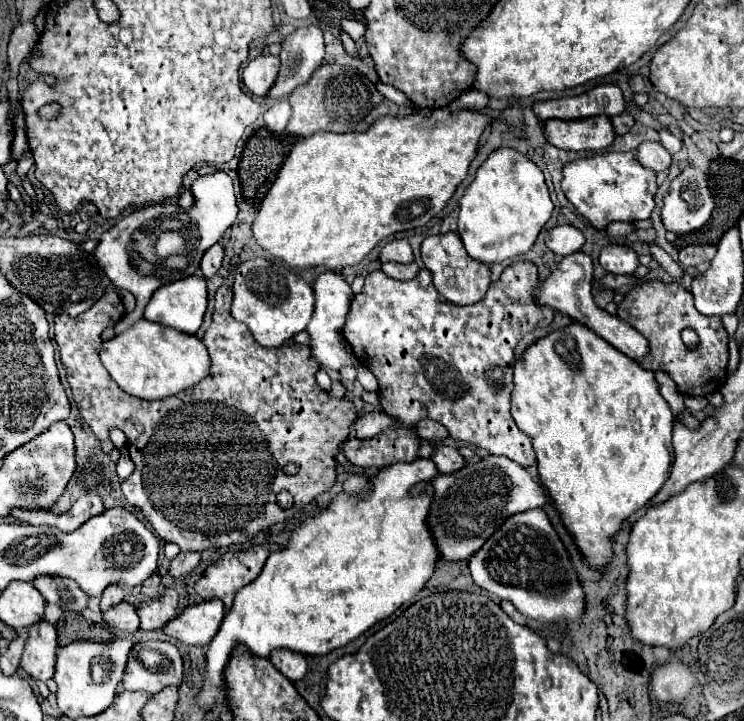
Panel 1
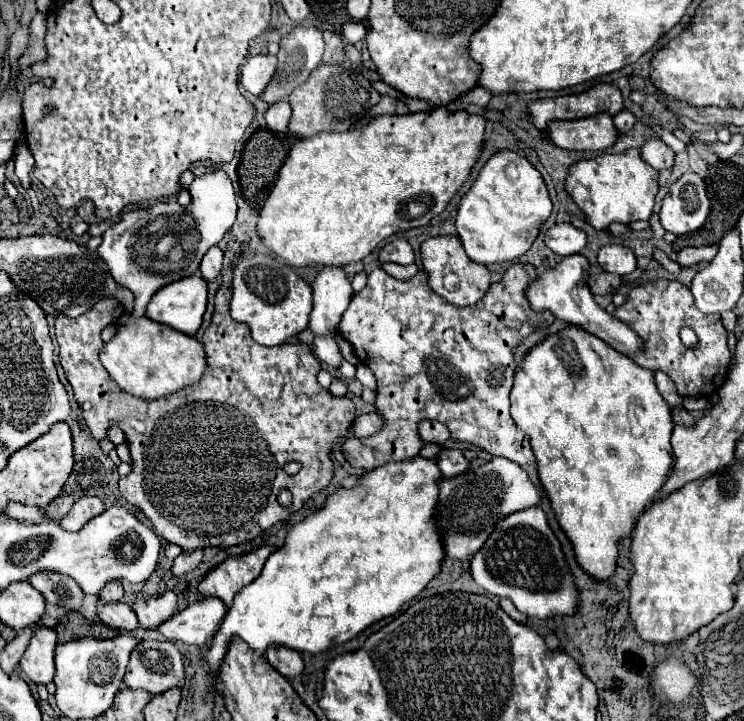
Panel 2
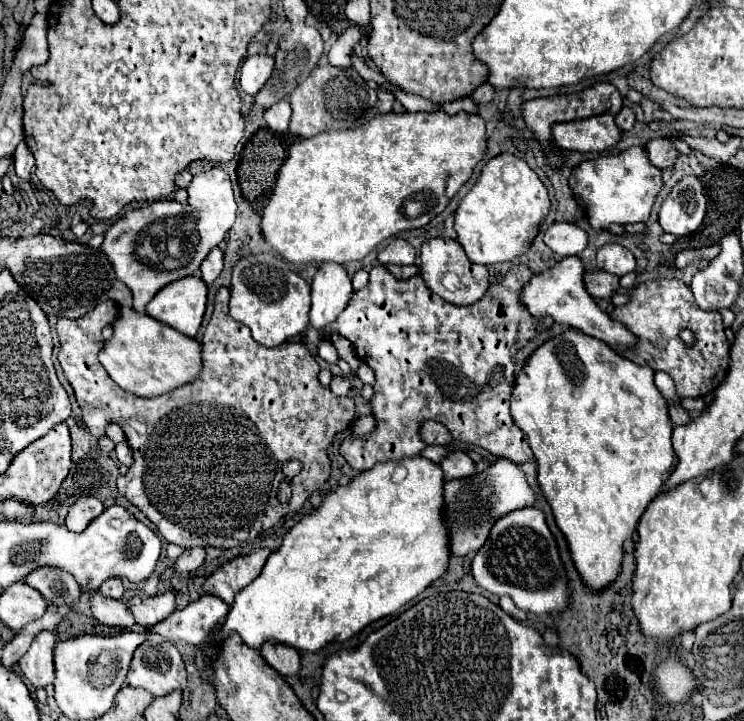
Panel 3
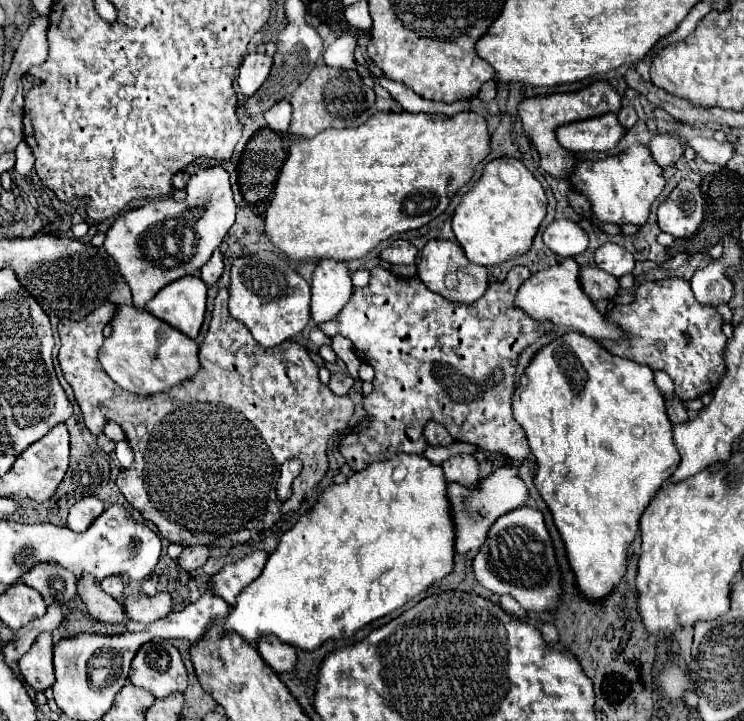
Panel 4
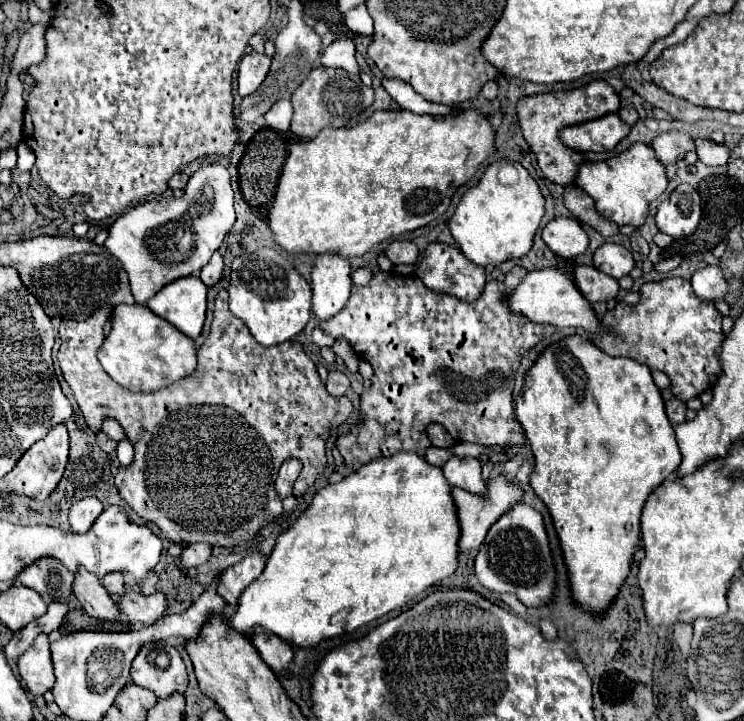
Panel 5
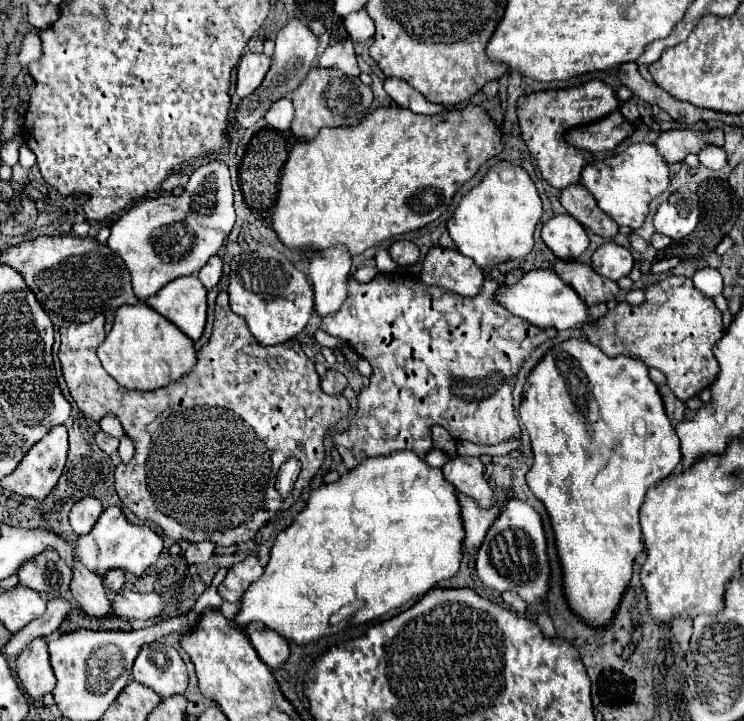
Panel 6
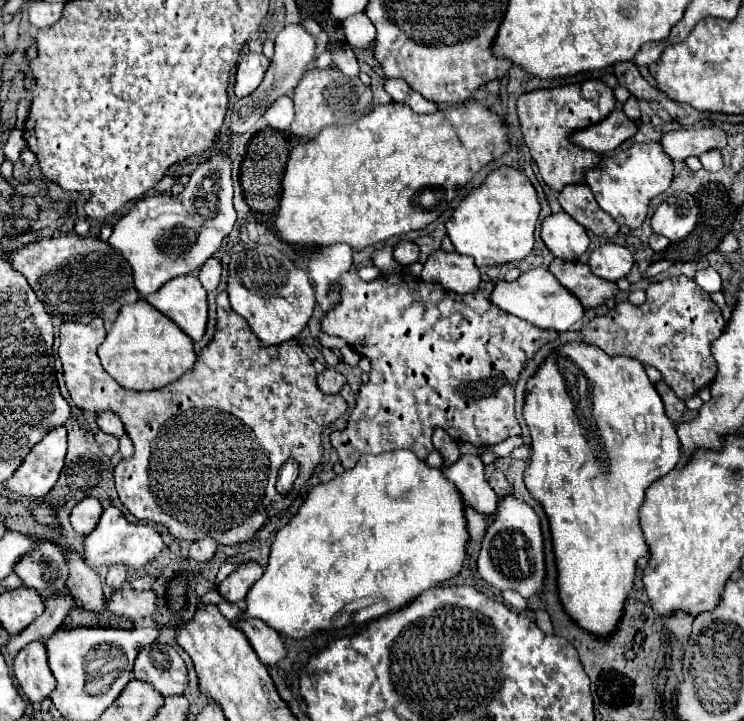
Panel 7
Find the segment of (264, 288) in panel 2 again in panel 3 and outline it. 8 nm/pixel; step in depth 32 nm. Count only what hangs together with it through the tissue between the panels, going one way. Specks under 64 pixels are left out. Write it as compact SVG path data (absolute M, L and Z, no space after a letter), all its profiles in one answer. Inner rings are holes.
M270 252L240 258L234 264L230 296L230 316L246 324L252 330L252 338L262 346L278 346L308 326L310 286L286 260Z

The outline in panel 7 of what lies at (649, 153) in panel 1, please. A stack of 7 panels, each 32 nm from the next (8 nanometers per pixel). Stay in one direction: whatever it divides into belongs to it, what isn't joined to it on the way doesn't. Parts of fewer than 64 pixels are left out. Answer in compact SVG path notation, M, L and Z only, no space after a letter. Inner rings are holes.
M720 126L682 128L666 132L658 144L672 162L682 162L688 156L700 156L712 148L722 150L726 146L726 134Z

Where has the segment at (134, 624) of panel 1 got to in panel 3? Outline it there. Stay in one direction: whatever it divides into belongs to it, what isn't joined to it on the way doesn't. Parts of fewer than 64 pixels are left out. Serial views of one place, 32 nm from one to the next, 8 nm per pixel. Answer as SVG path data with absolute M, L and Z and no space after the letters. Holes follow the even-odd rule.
M100 592L92 594L92 614L96 620L100 620L106 626L120 626L124 630L130 630L136 620L128 606L124 602L114 602L114 600L102 600Z

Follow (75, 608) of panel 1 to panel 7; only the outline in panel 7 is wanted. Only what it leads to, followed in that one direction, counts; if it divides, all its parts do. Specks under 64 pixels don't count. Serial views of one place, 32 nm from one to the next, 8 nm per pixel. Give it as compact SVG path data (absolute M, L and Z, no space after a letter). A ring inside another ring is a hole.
M44 542L32 556L26 556L20 566L14 568L14 572L20 576L22 584L28 588L34 588L38 592L46 592L50 596L66 594L66 582L68 582L68 566L60 550Z

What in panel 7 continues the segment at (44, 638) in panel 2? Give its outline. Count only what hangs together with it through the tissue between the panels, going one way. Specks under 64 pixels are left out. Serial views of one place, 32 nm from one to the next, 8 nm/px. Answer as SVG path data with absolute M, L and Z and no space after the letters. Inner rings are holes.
M40 640L30 642L14 658L14 676L20 690L30 702L42 702L54 688L54 676L48 666L46 644Z

